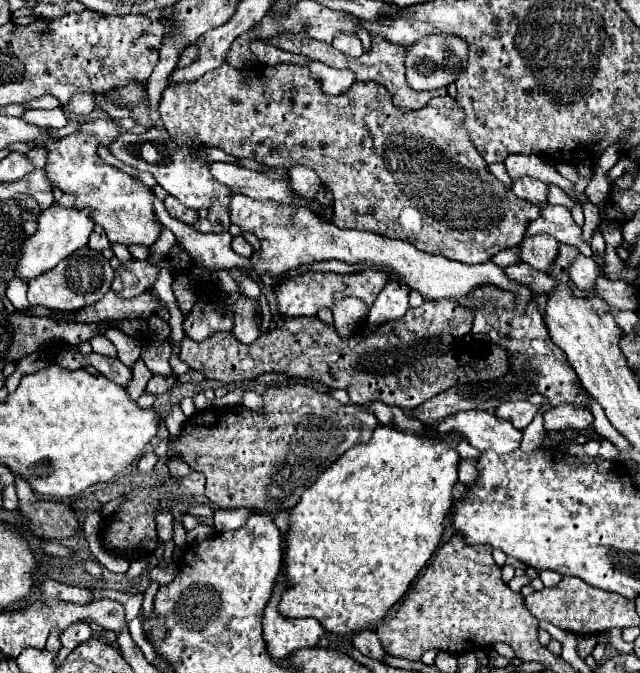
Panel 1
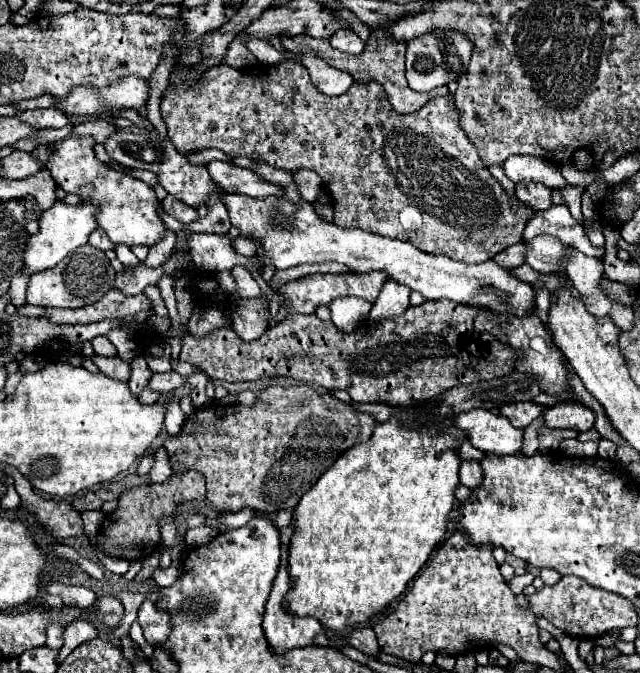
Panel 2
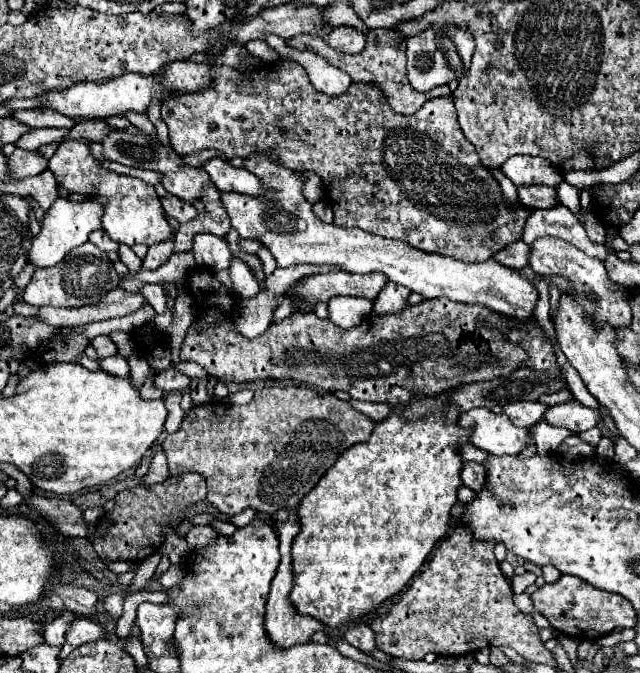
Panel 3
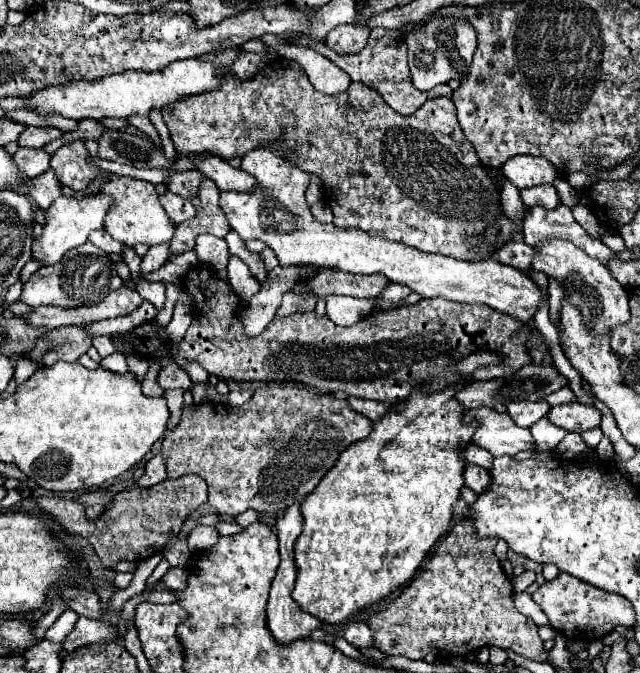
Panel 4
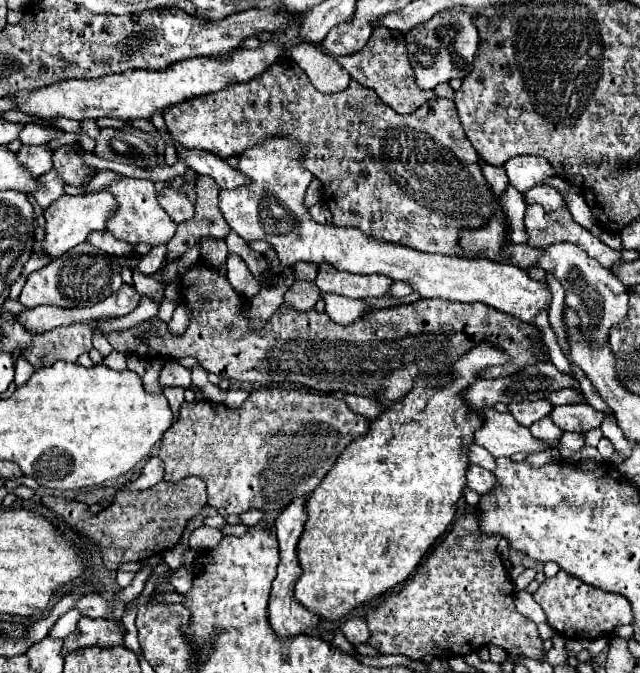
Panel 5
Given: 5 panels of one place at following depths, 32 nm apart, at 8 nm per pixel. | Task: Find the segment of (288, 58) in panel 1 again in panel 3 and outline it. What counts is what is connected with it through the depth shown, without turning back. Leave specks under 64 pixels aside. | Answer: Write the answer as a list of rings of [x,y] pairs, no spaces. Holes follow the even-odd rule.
[[[250,40],[250,42],[246,44],[246,50],[248,50],[250,54],[262,58],[264,62],[274,62],[274,60],[278,60],[278,54],[276,54],[264,40]]]

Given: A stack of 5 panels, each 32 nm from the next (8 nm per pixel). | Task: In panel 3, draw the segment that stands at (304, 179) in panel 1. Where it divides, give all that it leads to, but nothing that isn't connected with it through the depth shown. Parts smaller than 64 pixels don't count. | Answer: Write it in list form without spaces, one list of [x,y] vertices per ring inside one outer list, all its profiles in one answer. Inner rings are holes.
[[[304,172],[306,176],[306,184],[304,184],[304,198],[314,204],[320,200],[322,196],[322,180],[314,174],[314,172]]]

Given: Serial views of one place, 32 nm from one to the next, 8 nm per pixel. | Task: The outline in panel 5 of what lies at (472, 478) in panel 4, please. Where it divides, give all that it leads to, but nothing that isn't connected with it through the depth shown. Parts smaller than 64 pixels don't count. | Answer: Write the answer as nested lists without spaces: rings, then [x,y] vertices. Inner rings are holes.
[[[470,466],[466,478],[468,478],[468,488],[478,492],[480,496],[484,496],[488,492],[494,492],[498,488],[496,476],[492,472],[480,468],[480,466]]]

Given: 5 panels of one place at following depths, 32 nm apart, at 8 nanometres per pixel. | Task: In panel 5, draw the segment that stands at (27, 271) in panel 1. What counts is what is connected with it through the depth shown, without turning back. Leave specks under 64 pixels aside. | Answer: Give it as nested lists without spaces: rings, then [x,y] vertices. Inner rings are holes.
[[[108,190],[86,192],[86,194],[78,194],[78,196],[70,196],[70,194],[60,196],[56,202],[52,202],[44,210],[44,218],[46,218],[46,238],[42,244],[44,252],[50,254],[52,260],[56,260],[66,250],[82,244],[90,232],[104,230],[106,222],[110,220],[110,216],[114,212],[116,212],[116,198]]]

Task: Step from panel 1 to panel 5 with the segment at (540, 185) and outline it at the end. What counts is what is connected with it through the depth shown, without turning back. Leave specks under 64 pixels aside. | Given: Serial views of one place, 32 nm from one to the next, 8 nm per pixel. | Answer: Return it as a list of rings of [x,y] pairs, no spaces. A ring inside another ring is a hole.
[[[542,184],[530,188],[528,192],[524,192],[524,200],[528,204],[532,204],[532,202],[542,204],[546,212],[554,212],[554,210],[566,208],[566,200],[564,200],[562,192],[558,192],[554,188],[548,188],[548,186],[542,186]]]

